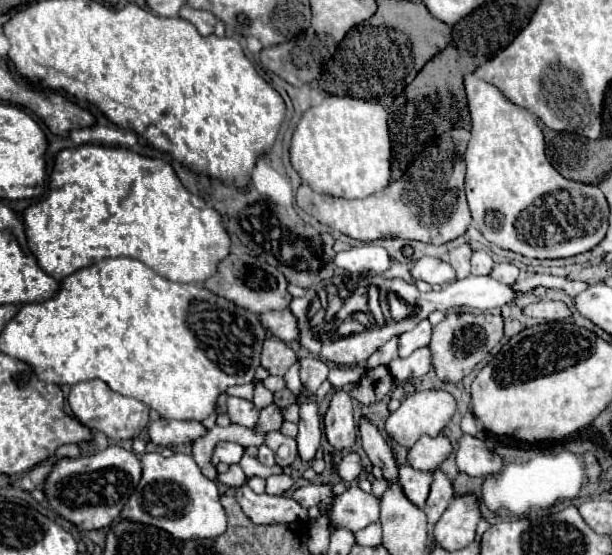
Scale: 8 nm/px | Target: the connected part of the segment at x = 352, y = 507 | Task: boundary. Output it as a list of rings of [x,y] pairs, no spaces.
[[[349,485],[345,493],[335,495],[329,509],[331,527],[343,527],[351,533],[379,521],[379,499],[361,491],[357,485]]]

